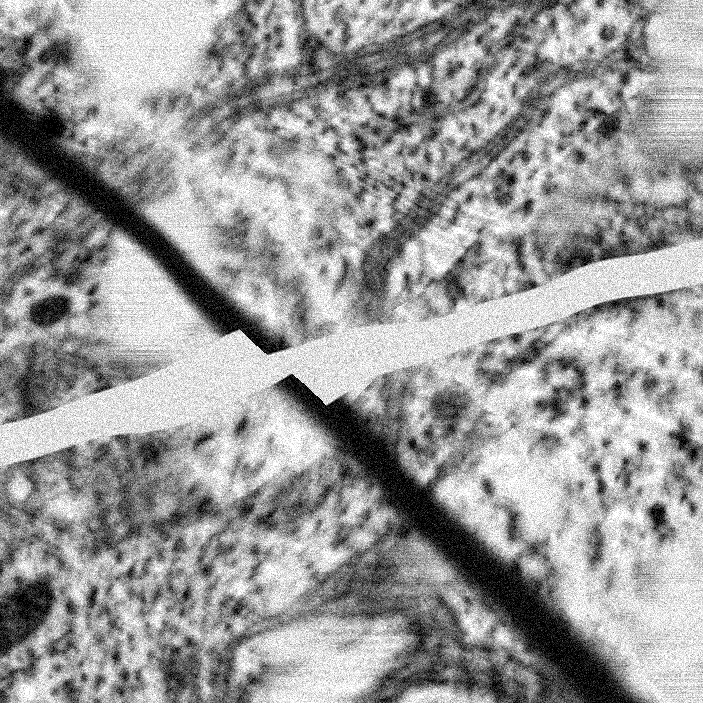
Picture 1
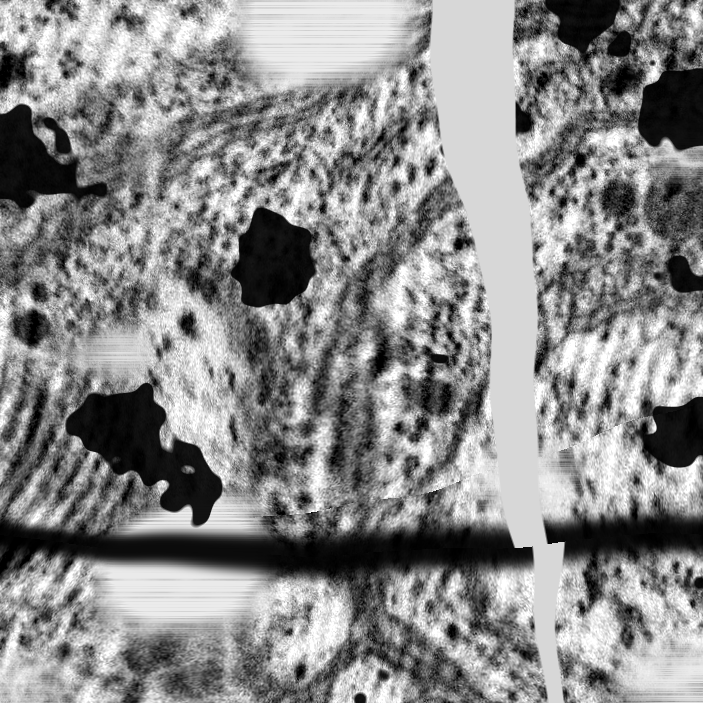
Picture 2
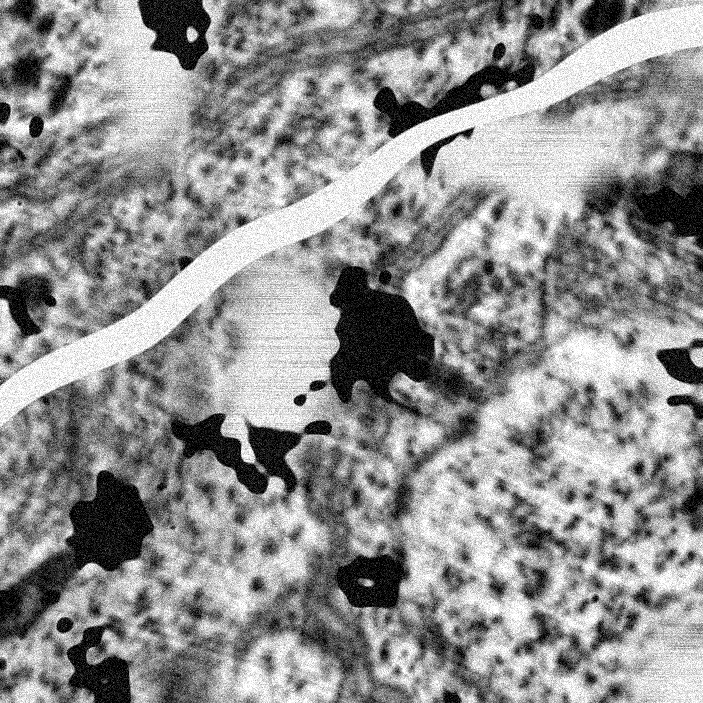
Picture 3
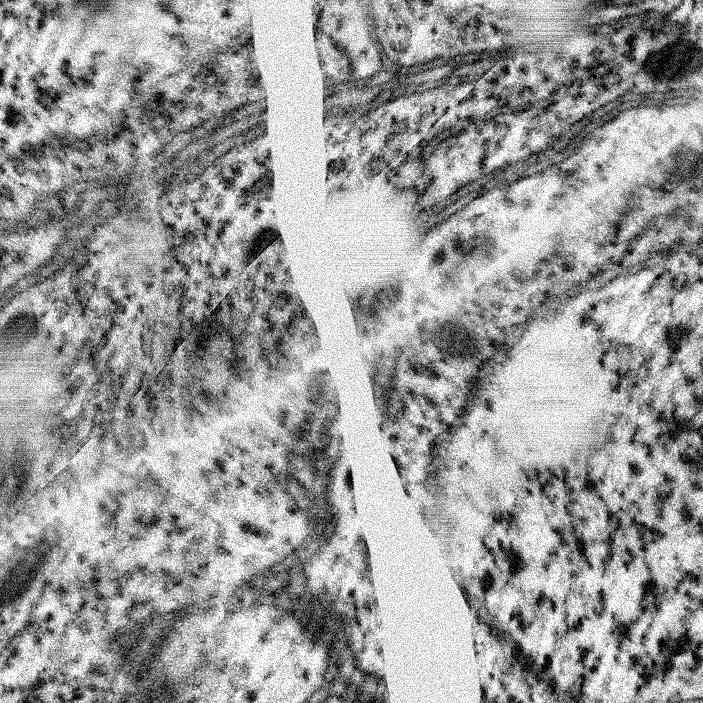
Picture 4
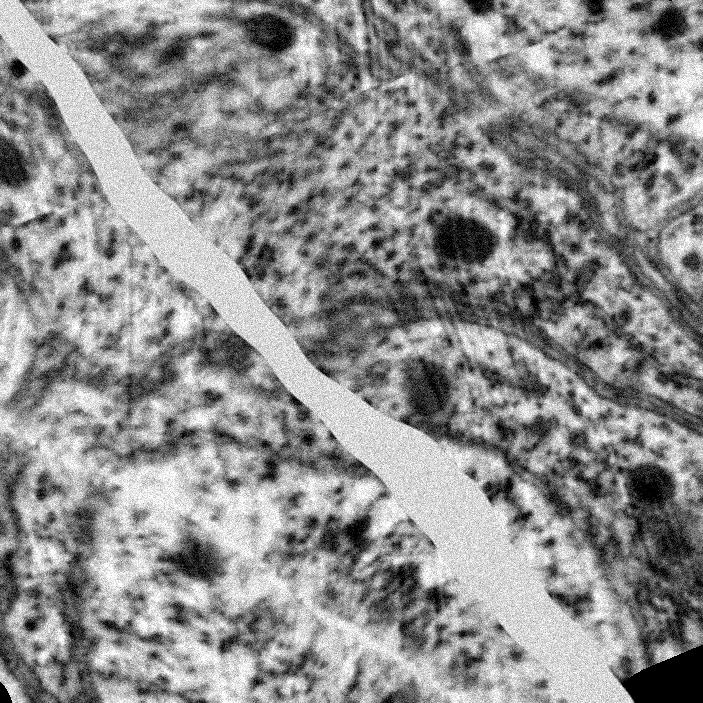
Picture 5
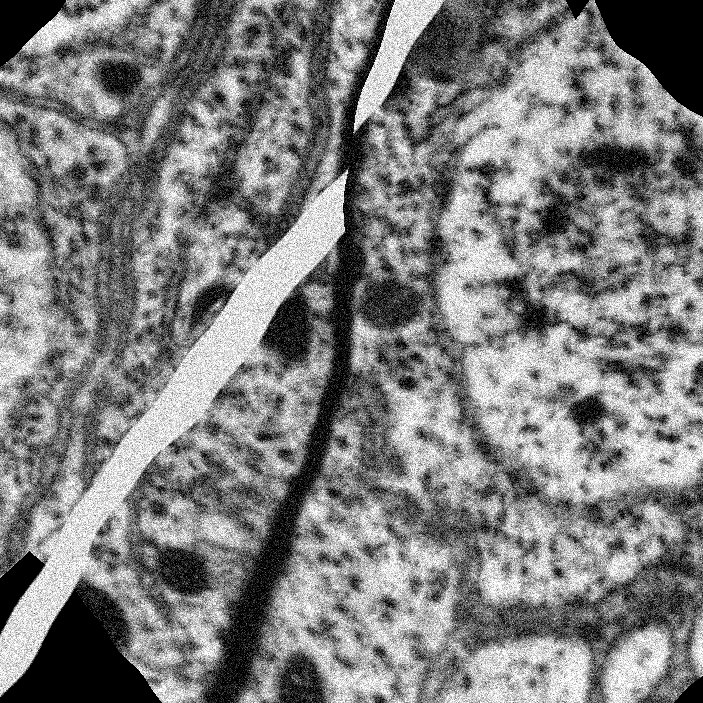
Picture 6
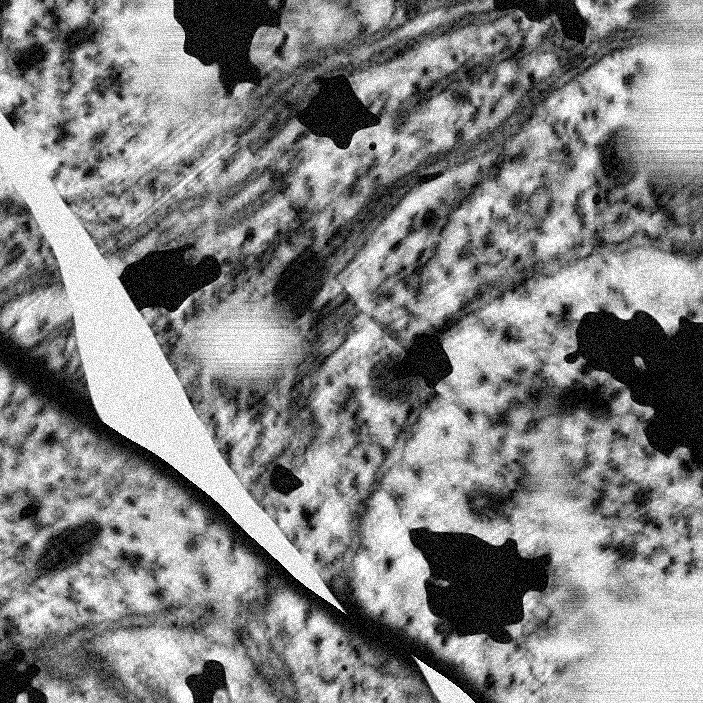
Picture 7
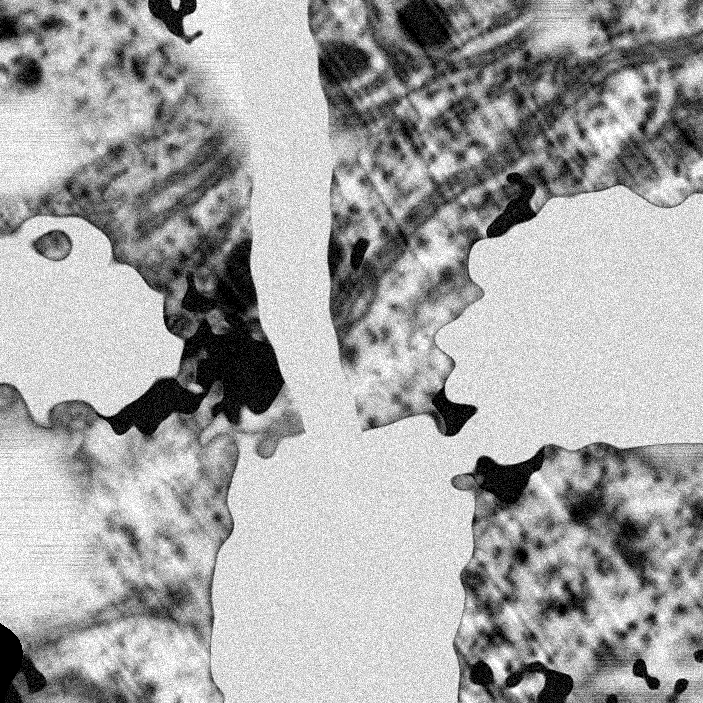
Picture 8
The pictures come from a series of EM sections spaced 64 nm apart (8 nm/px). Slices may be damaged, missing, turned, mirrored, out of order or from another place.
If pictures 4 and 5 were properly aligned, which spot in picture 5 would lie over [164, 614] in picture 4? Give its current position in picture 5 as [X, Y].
[21, 294]

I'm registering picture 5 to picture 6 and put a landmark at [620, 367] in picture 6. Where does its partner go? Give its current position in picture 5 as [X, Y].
[244, 611]

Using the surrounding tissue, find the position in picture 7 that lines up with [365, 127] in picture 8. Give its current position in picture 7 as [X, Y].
[370, 77]

